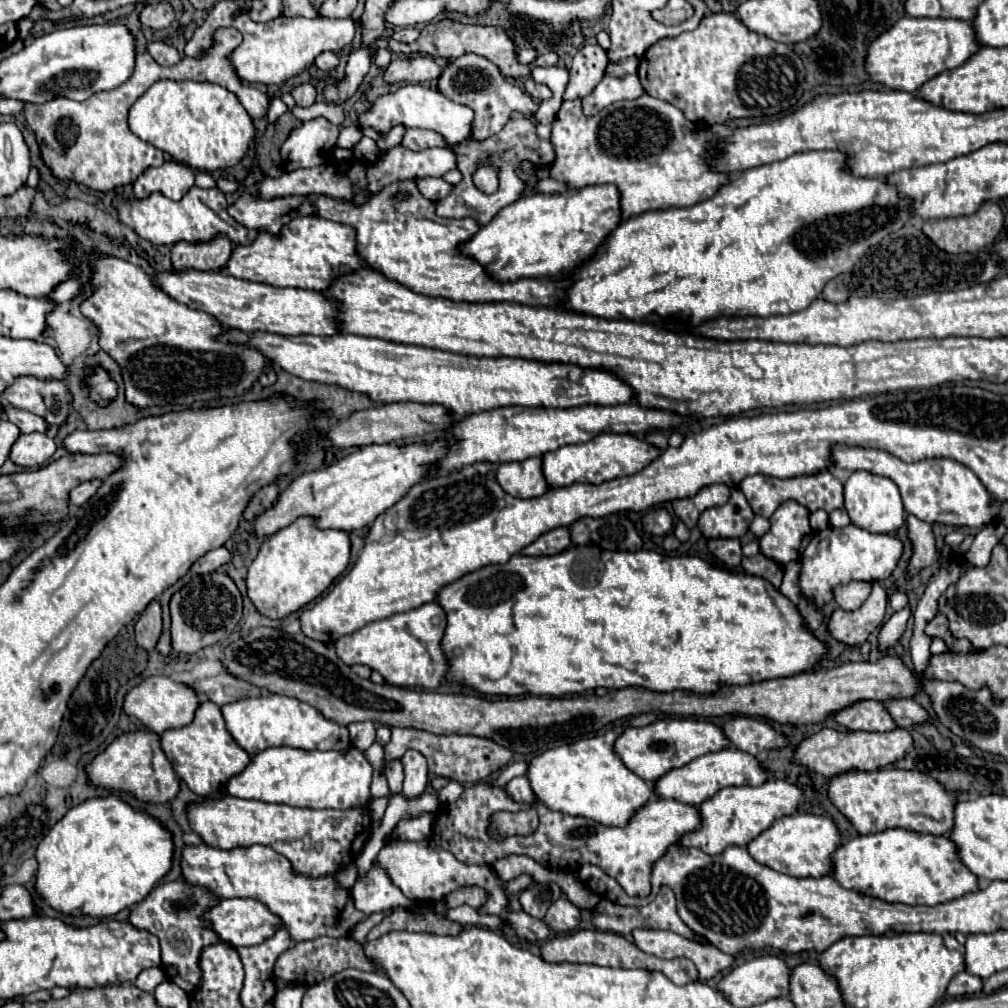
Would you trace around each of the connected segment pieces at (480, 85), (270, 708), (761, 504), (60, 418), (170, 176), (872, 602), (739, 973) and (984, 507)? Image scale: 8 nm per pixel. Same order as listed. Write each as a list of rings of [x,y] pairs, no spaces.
[[[462,55],[460,59],[452,61],[438,79],[438,91],[442,91],[448,99],[456,103],[464,103],[474,109],[476,113],[474,139],[486,139],[498,133],[514,111],[532,115],[538,109],[538,103],[532,101],[532,97],[526,95],[526,91],[506,81],[506,77],[498,71],[498,67],[494,67],[494,63],[490,63],[488,59],[482,59],[480,55]]]
[[[268,693],[262,697],[240,699],[238,703],[228,703],[222,707],[222,715],[226,719],[226,727],[236,739],[236,743],[256,755],[270,747],[298,747],[298,749],[346,749],[350,747],[350,733],[348,727],[326,719],[316,707],[286,695]]]
[[[822,471],[812,477],[794,477],[794,479],[766,479],[764,475],[752,475],[752,477],[746,477],[738,485],[738,489],[746,495],[750,507],[754,507],[754,513],[762,517],[770,517],[784,501],[790,501],[790,499],[804,505],[808,511],[824,509],[826,513],[830,513],[834,509],[844,507],[844,485],[830,471]]]
[[[22,377],[22,379],[14,381],[10,391],[4,391],[4,397],[8,399],[8,403],[12,407],[20,407],[20,409],[26,409],[26,411],[42,417],[48,423],[48,431],[46,431],[48,437],[56,437],[58,429],[68,423],[68,415],[72,413],[70,389],[62,381],[46,383],[46,381],[40,381],[40,379],[34,379],[34,377]]]
[[[166,161],[162,167],[150,167],[132,185],[134,199],[146,199],[152,193],[162,193],[168,199],[180,201],[196,185],[194,171],[178,161]]]
[[[880,583],[872,585],[872,593],[864,605],[855,611],[845,611],[841,608],[830,615],[828,629],[832,637],[842,643],[855,646],[860,639],[868,639],[868,635],[884,623],[886,617],[888,595]]]
[[[764,955],[756,957],[740,967],[734,967],[722,981],[718,983],[718,989],[734,1003],[736,1007],[752,1007],[758,1003],[764,1003],[768,999],[776,997],[786,997],[790,993],[790,979],[792,979],[792,969],[786,965],[786,961],[774,957],[774,955]]]
[[[836,447],[834,463],[842,469],[868,471],[874,475],[890,477],[902,493],[906,513],[912,513],[926,523],[982,529],[984,525],[996,523],[1002,509],[1002,503],[986,491],[980,479],[966,465],[952,459],[924,459],[920,463],[904,463],[898,457],[878,449]]]

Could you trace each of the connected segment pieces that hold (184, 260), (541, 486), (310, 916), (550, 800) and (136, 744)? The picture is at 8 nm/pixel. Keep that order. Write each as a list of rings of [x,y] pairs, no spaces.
[[[218,235],[218,239],[200,245],[176,243],[172,247],[172,265],[176,271],[220,271],[226,267],[230,255],[232,243],[224,235]]]
[[[538,457],[522,463],[502,463],[498,467],[498,483],[502,483],[506,493],[522,499],[540,497],[550,489],[542,473],[542,459]]]
[[[188,845],[182,853],[182,873],[186,881],[214,891],[218,897],[252,897],[270,907],[278,915],[294,941],[326,937],[348,937],[354,927],[368,919],[366,913],[354,907],[352,891],[342,887],[336,875],[310,877],[294,871],[292,863],[266,845],[222,851],[210,845]]]
[[[656,713],[636,715],[628,723],[604,735],[548,749],[542,755],[534,757],[528,767],[528,779],[534,787],[536,799],[560,813],[588,817],[608,827],[626,827],[634,813],[640,811],[652,797],[656,797],[656,793],[654,785],[646,783],[622,763],[614,751],[614,743],[628,727],[644,727],[652,721],[656,721]]]
[[[150,729],[120,735],[114,743],[108,745],[104,753],[100,753],[96,759],[92,759],[92,763],[86,765],[86,771],[92,785],[126,791],[150,803],[172,801],[180,791],[180,779],[160,747],[160,735]]]

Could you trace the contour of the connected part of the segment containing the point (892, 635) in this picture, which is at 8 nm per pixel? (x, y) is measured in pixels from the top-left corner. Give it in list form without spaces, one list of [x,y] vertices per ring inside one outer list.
[[[906,605],[902,611],[894,613],[894,615],[882,625],[882,631],[880,631],[880,635],[878,635],[878,639],[880,639],[880,649],[892,647],[892,645],[900,639],[900,635],[904,633],[906,623],[908,623],[910,617],[912,617],[912,607]]]

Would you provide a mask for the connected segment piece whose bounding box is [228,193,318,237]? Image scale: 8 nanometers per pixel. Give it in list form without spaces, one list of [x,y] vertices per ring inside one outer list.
[[[248,193],[238,197],[238,201],[228,207],[228,213],[236,223],[248,229],[266,231],[276,237],[280,237],[284,225],[294,217],[314,215],[316,211],[318,209],[310,197],[282,197],[274,201],[262,201]]]

